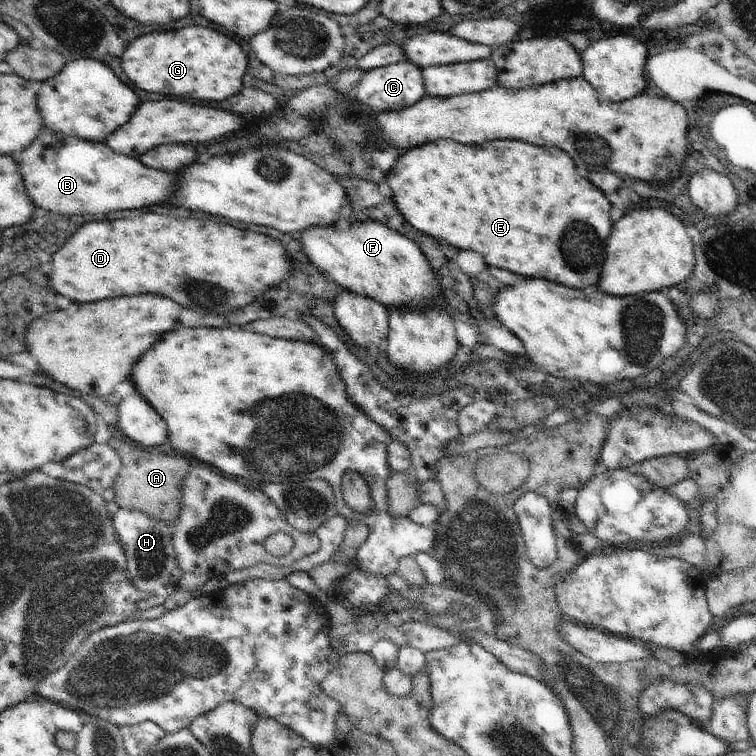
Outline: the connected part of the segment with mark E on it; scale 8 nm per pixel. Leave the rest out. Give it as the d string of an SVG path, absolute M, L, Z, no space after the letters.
M438 139L438 142L434 141L421 147L411 148L400 155L387 176L387 183L393 192L393 202L410 225L423 233L430 234L432 238L442 238L442 240L450 242L452 246L456 246L460 250L470 248L470 250L478 252L490 266L506 268L506 270L525 278L546 279L577 289L594 288L600 278L608 237L613 227L611 221L613 206L610 205L610 197L606 196L597 186L594 186L590 180L582 178L576 172L572 158L557 146L538 148L534 144L518 142L518 140L494 140L494 142L484 142L484 144L478 144L478 146L464 146L464 144L458 144L458 142L452 142L452 140Z

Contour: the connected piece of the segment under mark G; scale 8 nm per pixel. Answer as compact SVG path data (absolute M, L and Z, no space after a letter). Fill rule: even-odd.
M186 26L136 37L120 58L128 83L146 92L166 96L196 94L200 100L222 102L243 89L242 76L248 70L248 55L230 36L204 26Z

